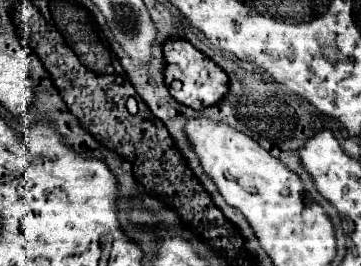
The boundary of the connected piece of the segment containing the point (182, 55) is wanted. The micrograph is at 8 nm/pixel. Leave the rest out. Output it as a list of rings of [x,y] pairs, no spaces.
[[[184,39],[168,41],[164,45],[164,57],[166,57],[166,71],[164,71],[166,85],[170,87],[170,93],[178,103],[194,111],[202,111],[204,107],[218,105],[224,99],[224,95],[228,95],[230,89],[228,75],[212,59],[194,49],[188,41]]]

